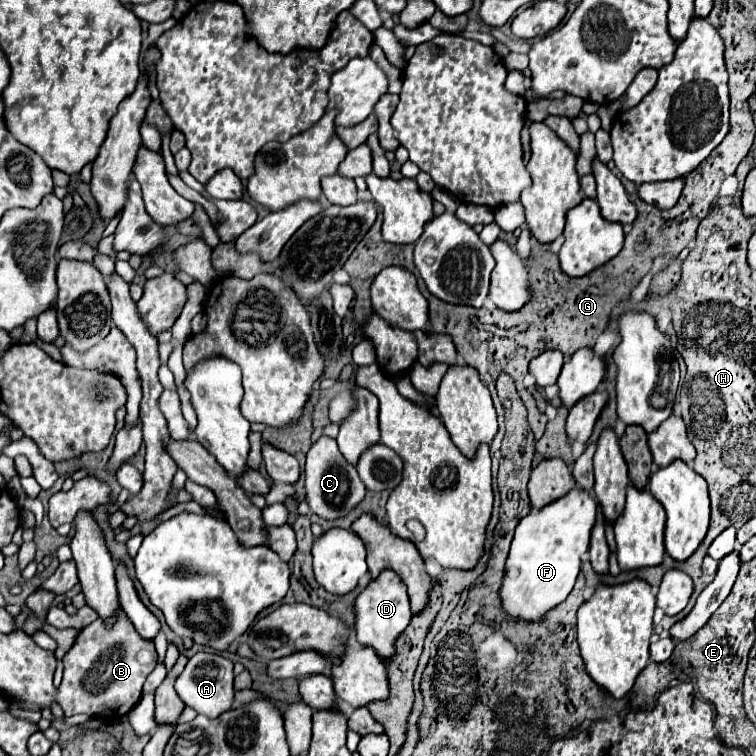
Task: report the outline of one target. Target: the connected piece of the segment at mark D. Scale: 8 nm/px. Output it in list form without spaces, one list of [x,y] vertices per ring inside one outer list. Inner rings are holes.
[[[382,572],[378,580],[372,580],[364,592],[356,598],[354,604],[356,610],[356,638],[362,646],[374,648],[374,652],[380,656],[382,662],[388,662],[396,656],[396,640],[398,636],[406,630],[406,626],[412,620],[408,596],[406,596],[406,586],[394,572]]]

